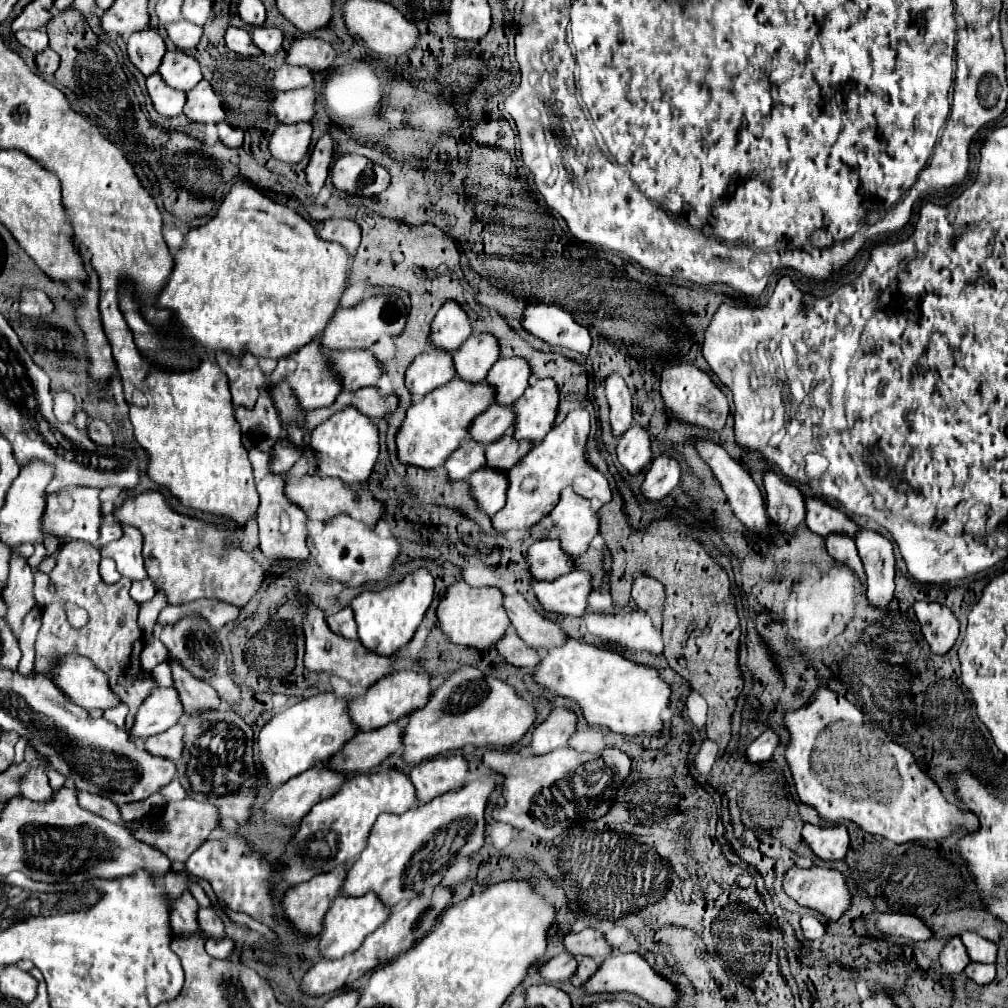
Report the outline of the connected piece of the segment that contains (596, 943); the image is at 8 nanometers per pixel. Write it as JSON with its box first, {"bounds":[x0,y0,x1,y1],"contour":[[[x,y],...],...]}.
{"bounds":[565,929,613,959],"contour":[[[583,929],[579,933],[567,933],[565,935],[565,947],[577,955],[587,955],[587,957],[597,957],[603,959],[613,953],[613,947],[607,943],[605,935],[597,929]]]}

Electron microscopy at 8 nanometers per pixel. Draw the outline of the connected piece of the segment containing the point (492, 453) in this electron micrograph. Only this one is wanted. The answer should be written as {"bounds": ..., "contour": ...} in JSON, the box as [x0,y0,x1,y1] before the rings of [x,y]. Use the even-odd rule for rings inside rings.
{"bounds":[487,435,533,471],"contour":[[[503,435],[501,439],[497,439],[495,443],[491,443],[487,447],[489,447],[487,465],[489,467],[499,467],[501,471],[507,471],[507,469],[515,467],[523,459],[523,455],[529,453],[533,443],[517,439],[513,435]]]}

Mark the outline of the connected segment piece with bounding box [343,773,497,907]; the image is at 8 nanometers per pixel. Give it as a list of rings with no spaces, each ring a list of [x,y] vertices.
[[[489,773],[459,791],[443,793],[401,815],[381,813],[365,851],[347,873],[343,893],[359,897],[373,891],[385,901],[385,905],[393,907],[403,899],[415,897],[415,893],[423,893],[425,889],[439,885],[457,855],[471,855],[483,847],[485,809],[495,789],[495,773]]]

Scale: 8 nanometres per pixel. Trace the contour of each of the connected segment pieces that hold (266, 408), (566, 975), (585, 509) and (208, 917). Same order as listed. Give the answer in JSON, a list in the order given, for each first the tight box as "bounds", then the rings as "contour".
[{"bounds":[235,395,283,453],"contour":[[[259,395],[255,407],[237,407],[235,417],[243,431],[243,443],[247,449],[257,447],[269,453],[283,433],[279,411],[269,401],[269,395]]]},{"bounds":[541,951,577,983],"contour":[[[563,951],[551,957],[545,965],[541,965],[541,975],[551,983],[561,979],[571,979],[575,971],[577,971],[577,959],[569,951]]]},{"bounds":[551,489,599,557],"contour":[[[563,489],[559,505],[551,511],[557,527],[561,527],[559,539],[563,539],[563,549],[573,557],[587,551],[591,539],[599,533],[599,505],[585,497],[573,493],[573,489]]]},{"bounds":[199,907,225,939],"contour":[[[211,907],[199,909],[199,927],[201,927],[203,935],[209,939],[223,939],[225,937],[225,923]]]}]

